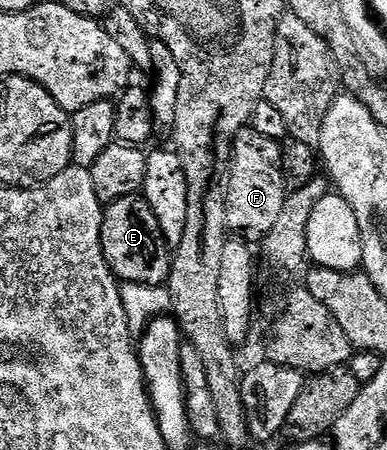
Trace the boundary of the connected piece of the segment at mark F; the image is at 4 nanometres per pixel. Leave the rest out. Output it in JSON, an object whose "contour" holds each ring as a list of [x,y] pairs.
{"contour":[[[250,128],[236,133],[226,196],[226,224],[229,231],[240,230],[239,237],[249,244],[263,243],[284,207],[286,187],[280,147],[281,143],[270,140],[270,136],[262,136],[262,132]]]}

